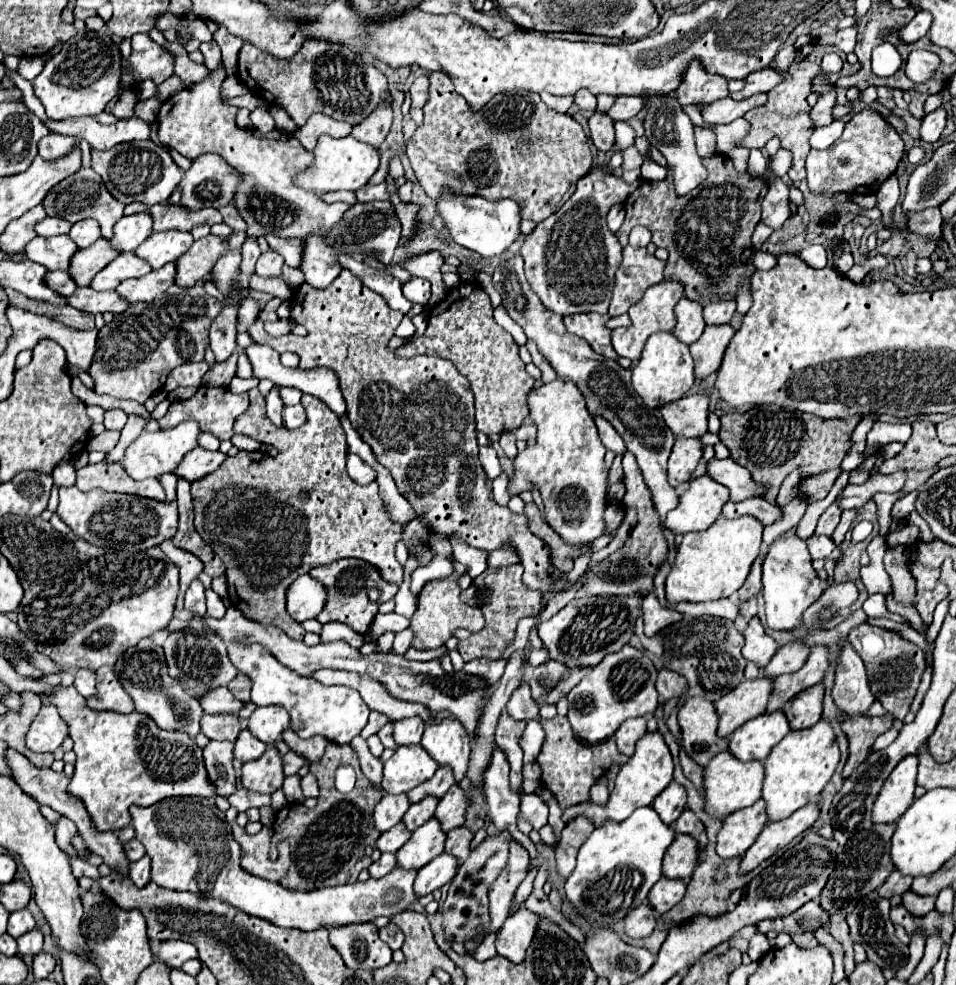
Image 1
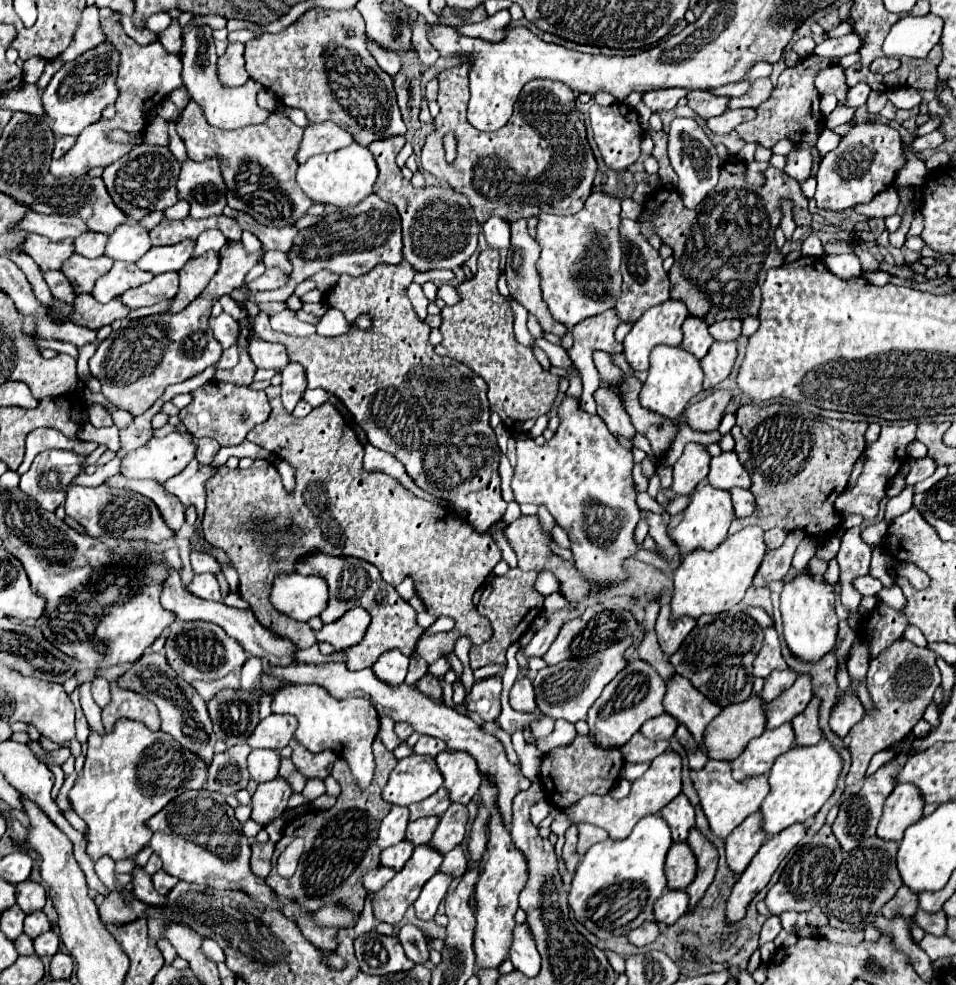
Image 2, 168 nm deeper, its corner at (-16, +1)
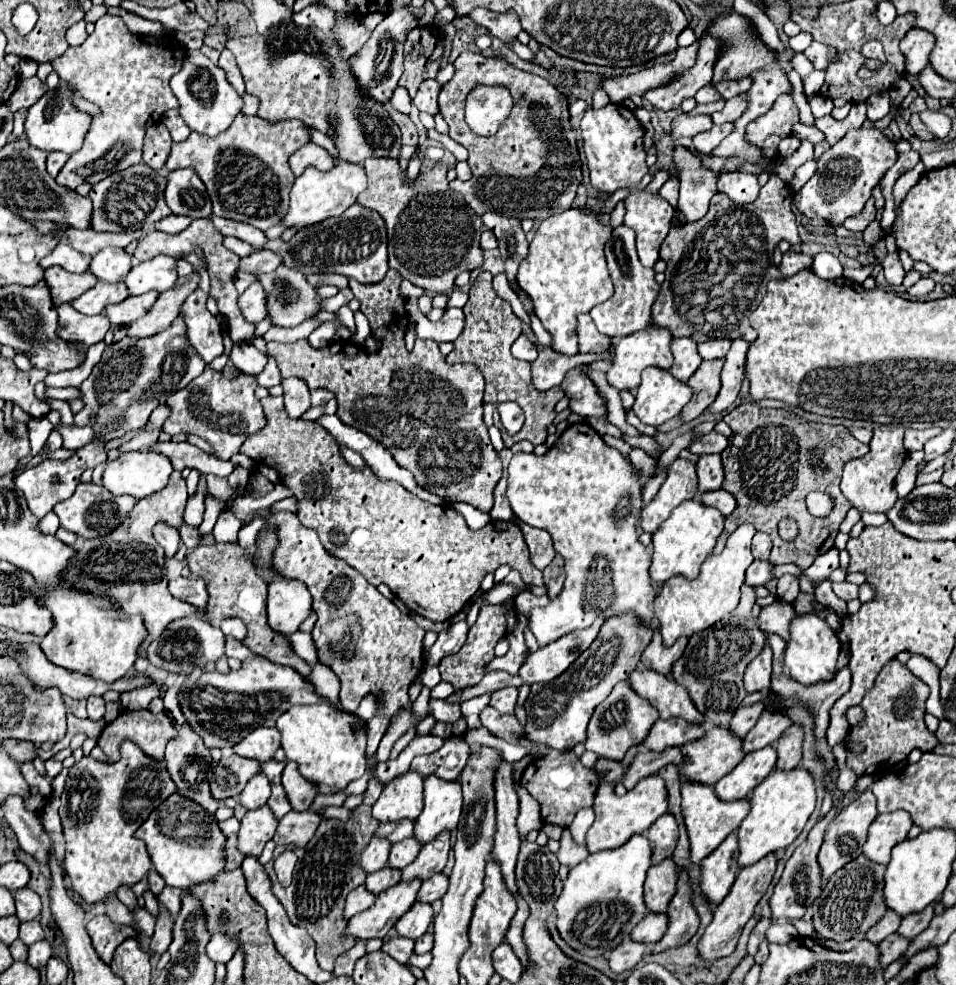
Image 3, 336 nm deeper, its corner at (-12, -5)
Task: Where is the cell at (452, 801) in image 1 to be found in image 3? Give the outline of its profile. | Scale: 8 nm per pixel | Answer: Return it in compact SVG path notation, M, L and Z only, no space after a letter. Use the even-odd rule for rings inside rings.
M444 830L440 836L436 836L434 840L422 846L416 860L408 864L408 868L402 870L402 878L404 880L414 880L414 878L426 880L432 874L442 872L448 860L448 852L450 852L450 830Z

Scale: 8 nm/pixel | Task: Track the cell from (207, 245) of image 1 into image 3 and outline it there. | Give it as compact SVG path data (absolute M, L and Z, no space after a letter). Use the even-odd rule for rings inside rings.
M192 272L186 278L178 278L176 284L162 292L156 300L156 304L136 322L132 322L128 326L128 336L136 336L136 338L144 338L144 336L152 336L160 330L166 330L174 318L180 314L180 308L184 304L184 300L198 288L200 282L200 274Z

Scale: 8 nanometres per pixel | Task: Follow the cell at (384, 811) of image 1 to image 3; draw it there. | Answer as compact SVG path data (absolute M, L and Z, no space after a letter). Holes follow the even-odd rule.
M374 836L372 842L368 844L368 848L362 852L362 868L370 874L370 872L376 872L380 868L386 866L388 862L388 852L392 848L392 842L388 838L380 838L380 836Z

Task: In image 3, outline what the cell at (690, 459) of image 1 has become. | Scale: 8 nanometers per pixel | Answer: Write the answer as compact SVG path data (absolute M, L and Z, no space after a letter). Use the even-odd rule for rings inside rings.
M676 458L668 468L668 476L660 486L656 498L642 510L640 526L644 532L656 532L656 528L672 514L676 506L698 494L696 466L690 460Z

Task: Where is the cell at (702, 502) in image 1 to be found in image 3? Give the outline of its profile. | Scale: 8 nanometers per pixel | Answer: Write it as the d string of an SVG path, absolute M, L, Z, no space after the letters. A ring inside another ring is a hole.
M692 498L680 504L652 536L652 546L654 546L654 556L650 566L652 582L662 584L676 574L682 574L686 578L696 578L702 562L712 554L714 544L724 530L724 520L726 518L722 516L720 510L706 506L700 498Z

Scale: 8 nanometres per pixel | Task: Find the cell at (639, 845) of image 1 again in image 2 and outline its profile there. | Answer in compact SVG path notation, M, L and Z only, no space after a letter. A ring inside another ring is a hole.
M660 816L642 818L624 840L594 844L578 864L568 892L568 904L580 924L596 938L622 936L652 920L652 906L666 888L664 858L672 846L670 828Z

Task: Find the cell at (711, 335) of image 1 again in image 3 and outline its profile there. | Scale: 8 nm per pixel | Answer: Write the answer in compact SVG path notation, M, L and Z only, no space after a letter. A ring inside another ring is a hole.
M704 360L700 368L690 376L688 384L694 390L692 400L682 410L682 420L690 422L696 416L700 416L716 398L720 390L720 372L722 372L724 360Z

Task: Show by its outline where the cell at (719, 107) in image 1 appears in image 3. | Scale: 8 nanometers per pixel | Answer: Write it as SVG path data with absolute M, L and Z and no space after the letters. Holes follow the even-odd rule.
M726 122L722 126L714 126L712 130L706 130L706 132L700 132L694 136L694 148L696 152L700 154L710 154L730 132L734 130L734 124Z

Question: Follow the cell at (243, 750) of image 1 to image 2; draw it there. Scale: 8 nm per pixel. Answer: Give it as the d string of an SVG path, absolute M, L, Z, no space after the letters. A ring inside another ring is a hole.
M252 750L248 756L248 770L254 782L270 782L278 776L280 756L274 750Z

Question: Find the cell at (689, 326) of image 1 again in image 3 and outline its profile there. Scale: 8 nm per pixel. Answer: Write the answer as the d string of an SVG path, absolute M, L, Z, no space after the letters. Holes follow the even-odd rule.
M674 338L672 354L674 354L674 364L672 364L670 372L678 380L688 380L702 364L702 356L698 354L696 340L692 340L692 338Z

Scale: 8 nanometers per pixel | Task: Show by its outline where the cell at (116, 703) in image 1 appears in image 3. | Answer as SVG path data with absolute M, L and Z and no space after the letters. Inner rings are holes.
M122 710L116 720L112 720L110 724L106 724L106 728L102 730L102 734L98 738L98 744L100 744L100 748L104 750L104 754L108 756L110 762L120 760L118 748L120 748L122 740L126 740L126 738L132 740L132 742L136 742L148 756L152 756L152 758L164 758L166 742L172 736L176 736L176 730L174 730L174 724L172 724L172 720L168 718L166 712L154 714L150 710Z

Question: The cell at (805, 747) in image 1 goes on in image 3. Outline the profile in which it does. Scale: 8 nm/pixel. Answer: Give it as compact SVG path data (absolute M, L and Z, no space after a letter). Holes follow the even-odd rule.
M792 768L792 770L772 770L770 776L754 788L752 796L752 810L744 818L744 822L738 828L740 838L740 868L754 864L762 856L770 852L778 852L786 846L790 846L798 834L802 832L804 824L808 822L810 814L816 808L816 784L814 776L806 768Z

